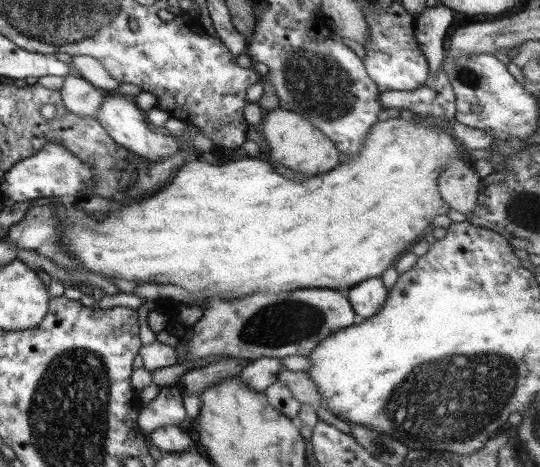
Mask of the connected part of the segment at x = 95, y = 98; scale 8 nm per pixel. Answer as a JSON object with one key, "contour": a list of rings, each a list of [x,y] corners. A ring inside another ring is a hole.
{"contour":[[[76,72],[63,78],[64,86],[61,88],[61,97],[68,110],[74,114],[96,118],[97,110],[103,101],[101,89],[95,87]]]}

